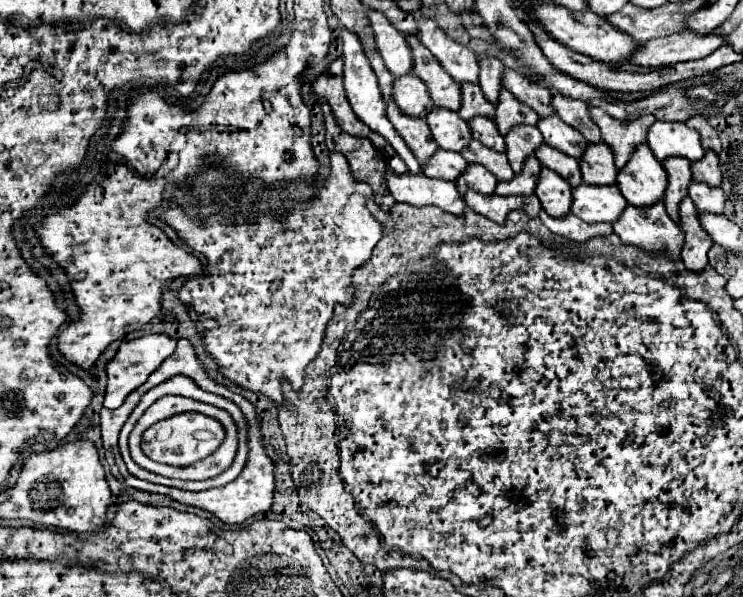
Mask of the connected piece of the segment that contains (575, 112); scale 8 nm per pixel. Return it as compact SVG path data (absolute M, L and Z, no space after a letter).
M553 94L553 106L557 106L559 118L561 118L565 124L577 128L577 130L585 136L585 140L587 140L589 144L599 144L599 142L603 142L597 124L595 124L595 122L591 120L591 116L589 116L589 104L585 104L585 102L581 102L581 100L563 98L561 94Z

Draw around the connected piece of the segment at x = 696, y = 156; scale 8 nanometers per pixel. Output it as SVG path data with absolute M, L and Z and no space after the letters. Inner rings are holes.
M655 122L649 128L647 144L653 150L657 160L667 160L669 156L681 156L691 162L701 160L705 150L699 142L697 132L685 124L669 124L669 122Z

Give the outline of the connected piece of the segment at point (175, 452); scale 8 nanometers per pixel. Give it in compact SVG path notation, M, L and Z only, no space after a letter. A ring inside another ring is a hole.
M183 412L171 416L169 420L161 420L151 430L147 430L143 434L141 448L155 462L171 466L189 466L211 456L221 446L223 440L225 440L225 428L221 428L219 420L203 416L199 412Z

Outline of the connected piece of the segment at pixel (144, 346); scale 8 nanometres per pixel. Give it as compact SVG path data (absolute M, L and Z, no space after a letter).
M149 334L149 336L141 336L137 340L129 340L129 342L123 342L115 354L115 358L107 364L107 390L105 390L105 406L109 408L115 408L115 406L121 406L123 400L127 398L129 392L137 390L139 384L143 384L149 374L159 366L163 364L165 358L169 358L173 352L175 352L175 346L177 346L177 340L167 336L167 334Z

